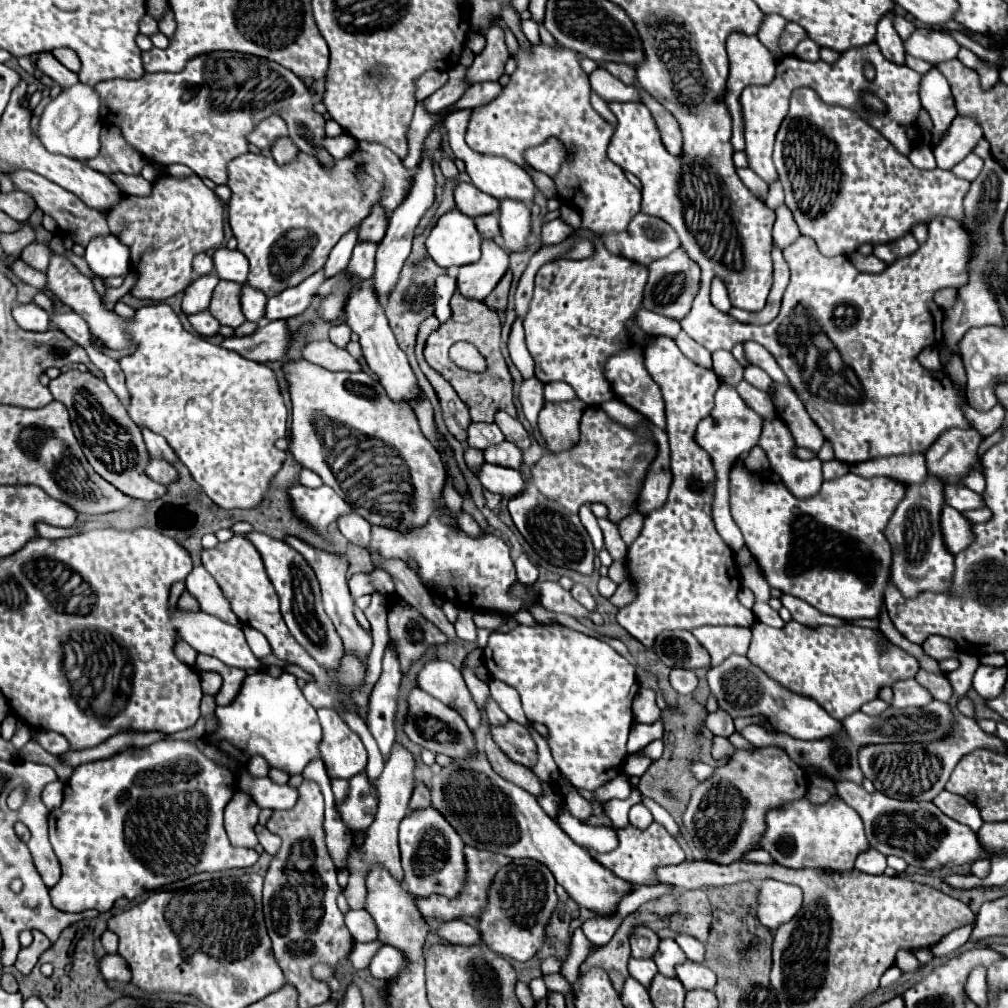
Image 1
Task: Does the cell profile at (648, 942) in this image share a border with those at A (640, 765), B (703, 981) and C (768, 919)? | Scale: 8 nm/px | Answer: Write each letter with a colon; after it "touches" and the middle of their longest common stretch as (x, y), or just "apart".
A: apart
B: apart
C: apart

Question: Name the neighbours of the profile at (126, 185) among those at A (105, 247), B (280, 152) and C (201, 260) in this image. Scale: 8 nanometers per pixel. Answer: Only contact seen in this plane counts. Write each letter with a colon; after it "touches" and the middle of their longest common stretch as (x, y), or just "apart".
A: apart
B: apart
C: apart

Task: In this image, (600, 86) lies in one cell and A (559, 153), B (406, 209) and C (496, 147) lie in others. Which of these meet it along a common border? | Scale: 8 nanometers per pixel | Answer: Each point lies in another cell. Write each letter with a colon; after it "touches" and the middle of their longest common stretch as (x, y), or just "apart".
A: apart
B: apart
C: touches (589, 82)

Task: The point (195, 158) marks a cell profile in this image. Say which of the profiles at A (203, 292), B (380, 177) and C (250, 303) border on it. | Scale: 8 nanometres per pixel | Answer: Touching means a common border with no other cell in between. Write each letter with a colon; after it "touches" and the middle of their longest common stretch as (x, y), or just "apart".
A: apart
B: touches (317, 159)
C: apart

